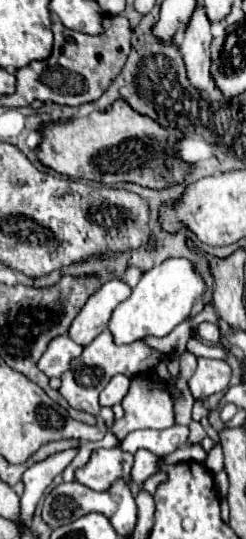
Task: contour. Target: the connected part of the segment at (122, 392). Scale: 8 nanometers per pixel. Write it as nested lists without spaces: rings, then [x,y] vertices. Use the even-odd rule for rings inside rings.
[[[116,375],[112,381],[106,385],[106,389],[100,393],[100,405],[102,407],[114,407],[120,403],[130,389],[130,379],[126,375]]]

